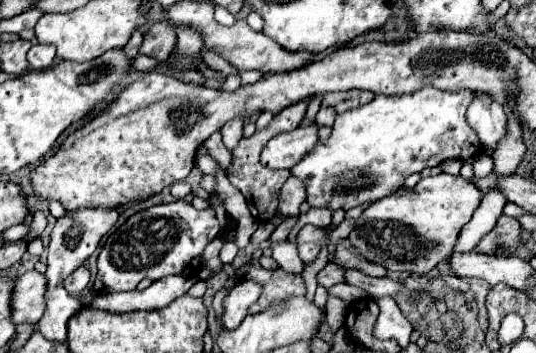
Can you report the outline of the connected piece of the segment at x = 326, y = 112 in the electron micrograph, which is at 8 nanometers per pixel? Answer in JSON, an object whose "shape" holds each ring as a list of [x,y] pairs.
{"shape":[[[321,107],[316,115],[315,123],[331,127],[335,121],[336,115],[337,113],[333,107]]]}

